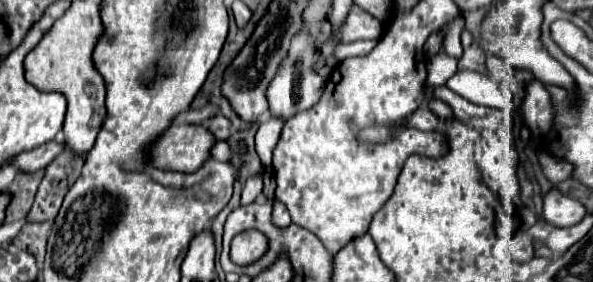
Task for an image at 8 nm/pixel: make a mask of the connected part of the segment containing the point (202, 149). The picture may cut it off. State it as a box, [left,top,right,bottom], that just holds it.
[151,124,215,173]

